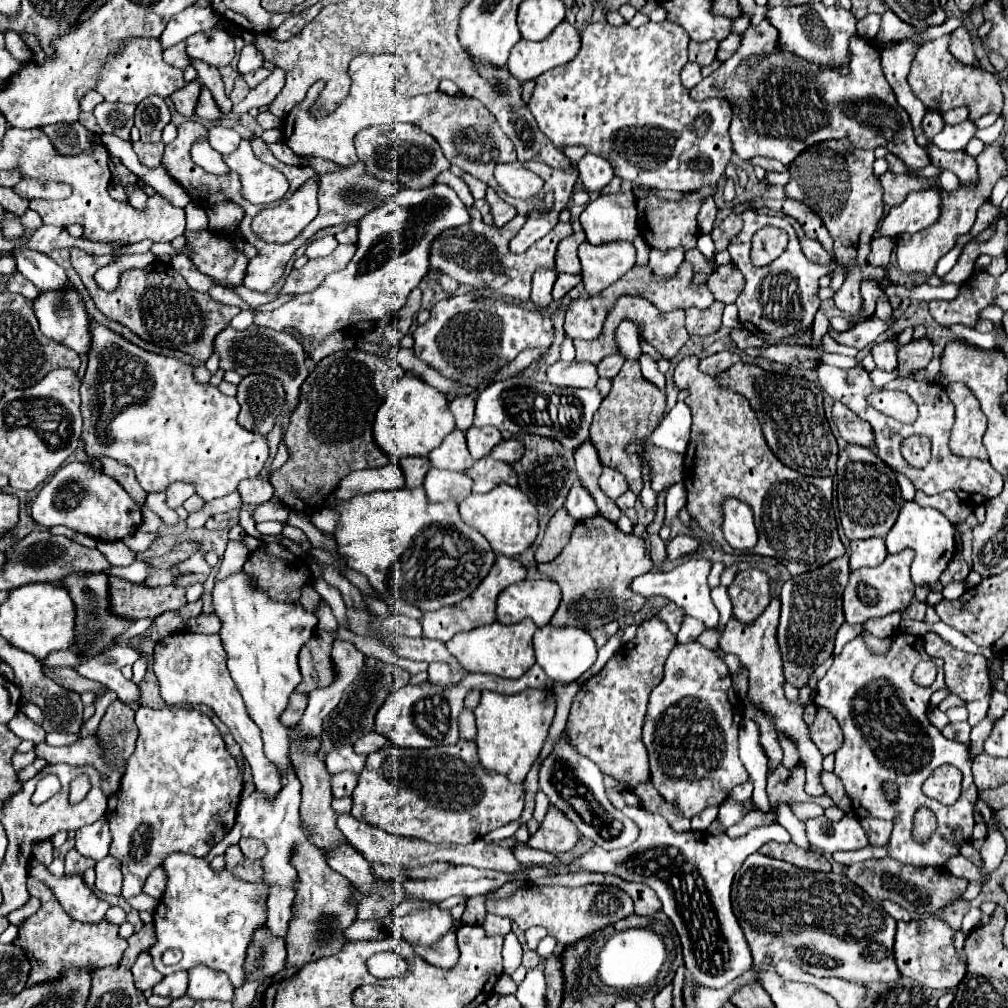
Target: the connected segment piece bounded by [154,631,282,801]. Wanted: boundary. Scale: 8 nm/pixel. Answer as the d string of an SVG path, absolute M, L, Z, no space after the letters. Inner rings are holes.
M180 631L166 639L162 639L154 647L154 673L160 686L162 699L172 705L208 705L218 719L232 731L234 741L240 745L246 763L252 769L252 777L256 789L266 795L266 799L274 799L282 789L282 779L278 767L264 755L264 745L260 737L258 725L246 713L246 705L242 701L240 691L236 689L228 669L226 669L226 653L220 641L220 635L204 635Z

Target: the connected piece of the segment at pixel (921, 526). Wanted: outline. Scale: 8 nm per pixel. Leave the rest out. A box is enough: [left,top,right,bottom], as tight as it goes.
[886,501,956,587]

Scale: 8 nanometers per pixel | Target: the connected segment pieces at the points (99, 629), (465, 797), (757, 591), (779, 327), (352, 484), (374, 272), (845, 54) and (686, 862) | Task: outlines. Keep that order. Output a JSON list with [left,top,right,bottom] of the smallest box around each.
[[62,573,134,659],[352,739,524,843],[728,569,770,623],[728,211,828,343],[336,463,404,499],[254,183,470,341],[766,3,858,73],[522,807,790,989]]

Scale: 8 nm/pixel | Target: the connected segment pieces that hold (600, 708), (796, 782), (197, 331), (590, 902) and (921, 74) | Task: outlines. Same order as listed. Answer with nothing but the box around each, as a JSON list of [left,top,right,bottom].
[[566,617,676,787],[766,763,834,807],[68,247,240,361],[486,885,634,949],[908,37,1002,121]]

